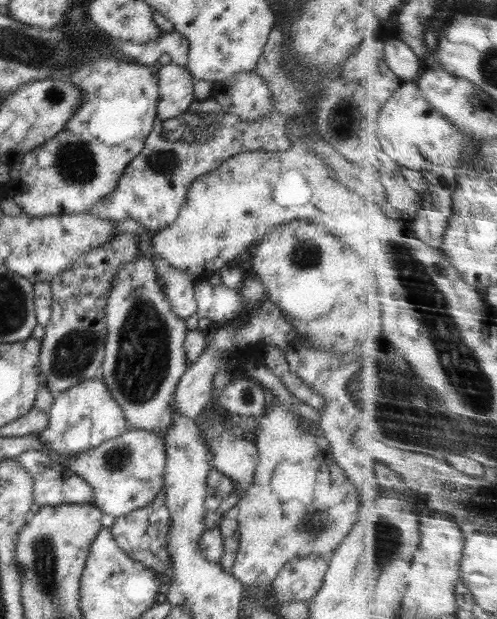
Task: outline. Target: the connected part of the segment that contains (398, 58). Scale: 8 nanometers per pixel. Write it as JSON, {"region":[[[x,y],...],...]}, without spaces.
{"region":[[[390,34],[385,41],[385,60],[390,70],[401,76],[404,82],[416,81],[416,78],[422,76],[423,59],[414,49],[405,41]]]}

